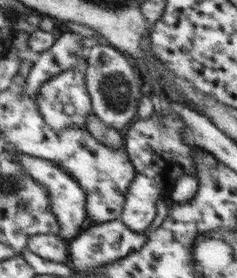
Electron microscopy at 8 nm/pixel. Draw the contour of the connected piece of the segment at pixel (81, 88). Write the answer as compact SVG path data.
M85 64L82 68L69 67L69 69L57 74L55 78L41 84L39 92L35 94L36 102L53 130L62 132L70 126L81 126L87 130L89 116L93 112L93 99L90 97L89 84L86 82Z

